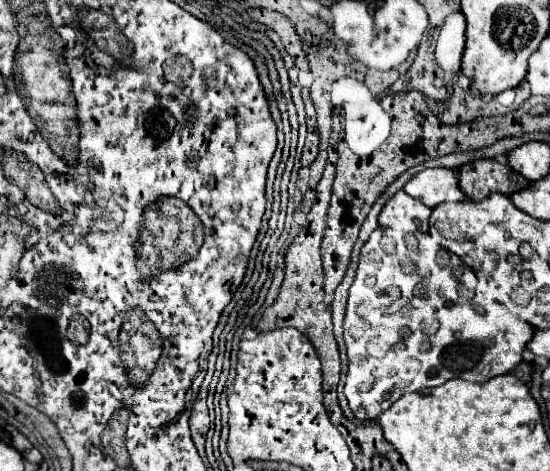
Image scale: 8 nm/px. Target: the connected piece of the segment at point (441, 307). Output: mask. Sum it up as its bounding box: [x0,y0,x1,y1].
[344,228,534,422]

